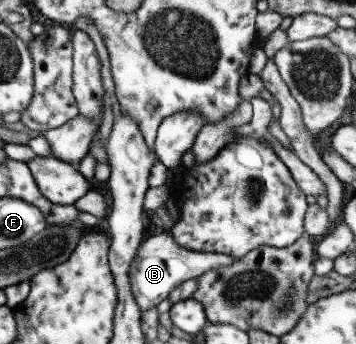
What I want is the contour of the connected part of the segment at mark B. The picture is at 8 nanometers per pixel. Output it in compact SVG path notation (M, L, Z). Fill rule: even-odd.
M164 229L159 235L147 237L139 245L137 256L131 262L129 282L135 303L140 311L147 311L169 296L169 293L183 281L208 274L221 265L231 265L238 261L223 254L193 252L178 247L172 239L171 230Z

